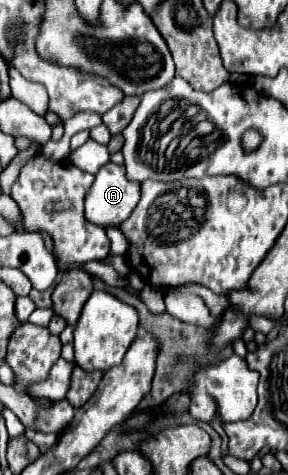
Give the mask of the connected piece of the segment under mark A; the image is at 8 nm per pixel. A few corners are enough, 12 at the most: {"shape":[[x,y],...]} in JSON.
{"shape":[[108,161],[84,197],[84,217],[100,227],[126,221],[140,183]]}

